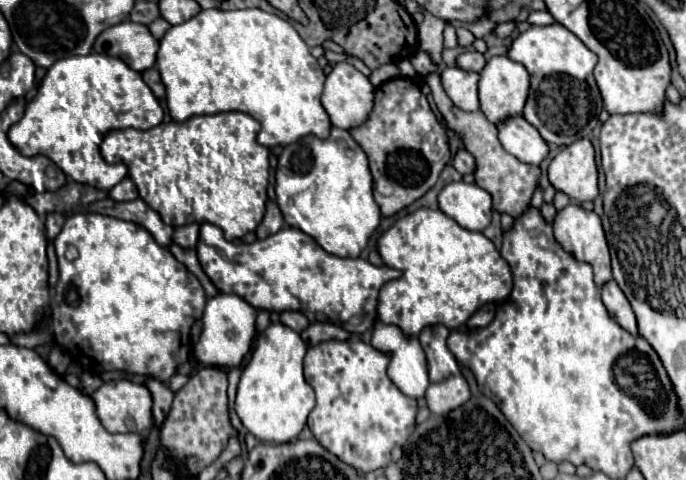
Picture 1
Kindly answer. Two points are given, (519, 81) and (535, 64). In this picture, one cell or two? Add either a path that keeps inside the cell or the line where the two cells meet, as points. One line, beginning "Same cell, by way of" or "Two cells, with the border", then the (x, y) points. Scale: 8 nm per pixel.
Two cells, with the border (508, 56), (508, 59), (523, 65), (530, 76), (530, 92), (523, 110), (523, 116)

